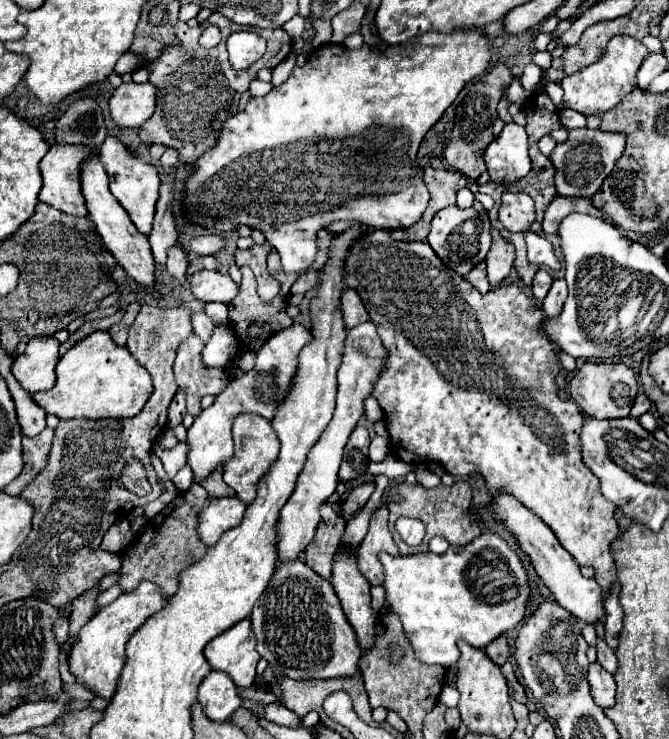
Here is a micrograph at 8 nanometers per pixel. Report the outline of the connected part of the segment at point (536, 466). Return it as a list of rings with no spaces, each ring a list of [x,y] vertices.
[[[371,230],[371,232],[363,234],[361,238],[357,238],[345,256],[343,272],[345,272],[345,278],[343,278],[345,286],[353,288],[361,296],[361,300],[369,312],[369,318],[377,326],[377,332],[379,332],[383,346],[387,350],[385,366],[373,386],[373,396],[377,398],[377,402],[381,404],[381,408],[385,412],[385,424],[387,424],[387,432],[391,438],[391,454],[395,454],[399,460],[403,460],[407,464],[439,462],[439,464],[443,464],[443,468],[451,476],[465,476],[471,472],[479,472],[487,482],[487,490],[489,490],[491,498],[499,498],[499,496],[509,494],[509,496],[515,496],[531,512],[535,512],[555,532],[561,546],[575,558],[575,562],[579,566],[593,566],[597,570],[595,580],[599,582],[603,592],[607,592],[607,588],[611,586],[611,580],[617,580],[615,562],[611,558],[611,542],[619,534],[619,526],[615,520],[617,506],[603,498],[603,494],[599,490],[599,480],[581,462],[579,428],[583,424],[583,414],[575,402],[561,400],[557,396],[555,376],[559,374],[561,364],[559,364],[559,356],[555,352],[555,346],[549,342],[549,338],[543,330],[545,312],[541,308],[537,308],[537,302],[533,298],[529,298],[519,286],[499,286],[497,290],[489,290],[487,294],[481,294],[463,276],[459,276],[455,270],[447,268],[443,264],[443,260],[429,248],[427,242],[393,240],[387,230]]]

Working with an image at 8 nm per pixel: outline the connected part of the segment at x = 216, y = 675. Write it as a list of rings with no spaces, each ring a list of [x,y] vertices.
[[[211,672],[199,686],[199,704],[209,720],[227,722],[241,706],[239,690],[233,680],[223,672]]]

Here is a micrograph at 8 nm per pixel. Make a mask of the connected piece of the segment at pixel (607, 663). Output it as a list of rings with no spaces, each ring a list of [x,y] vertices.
[[[599,640],[599,642],[597,642],[597,662],[599,662],[607,672],[611,672],[611,674],[615,674],[617,668],[619,668],[617,656],[615,656],[615,652],[607,646],[605,640]]]

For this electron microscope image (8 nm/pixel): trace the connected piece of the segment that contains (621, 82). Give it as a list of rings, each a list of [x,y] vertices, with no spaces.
[[[615,36],[609,42],[605,54],[595,64],[587,66],[571,76],[565,76],[561,80],[561,88],[565,90],[563,106],[577,110],[585,116],[589,116],[589,114],[601,116],[601,114],[613,110],[629,92],[635,90],[637,70],[649,54],[651,54],[649,48],[641,40],[635,40],[631,36]]]

